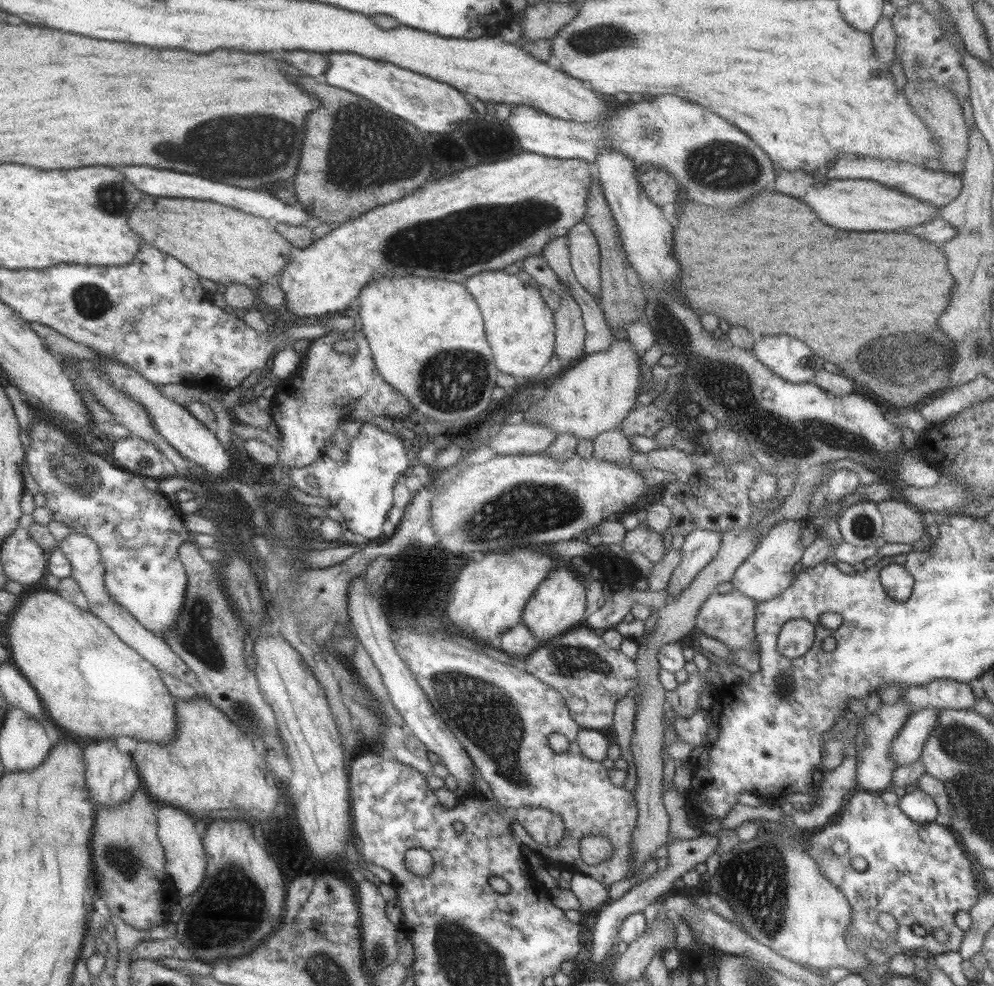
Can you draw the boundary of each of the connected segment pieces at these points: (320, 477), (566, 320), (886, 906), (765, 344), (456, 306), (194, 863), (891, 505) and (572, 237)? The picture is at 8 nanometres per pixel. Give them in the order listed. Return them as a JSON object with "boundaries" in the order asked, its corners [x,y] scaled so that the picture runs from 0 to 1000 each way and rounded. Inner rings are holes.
{"boundaries":[[[[369,427],[363,428],[359,441],[352,445],[349,460],[347,459],[347,468],[339,469],[325,460],[319,466],[318,470],[308,474],[293,475],[294,488],[301,497],[306,498],[308,501],[323,503],[333,509],[333,513],[337,513],[345,523],[345,535],[358,544],[379,546],[381,542],[383,544],[385,542],[385,531],[389,525],[391,515],[394,514],[394,496],[399,489],[404,487],[405,481],[412,476],[409,471],[407,454],[403,449],[401,444],[382,432]],[[311,483],[319,487],[320,493],[311,493],[311,489],[309,489]]],[[[567,292],[563,309],[557,315],[557,359],[566,373],[574,371],[588,360],[588,329],[581,308]]],[[[870,801],[858,802],[848,814],[845,822],[846,831],[842,836],[836,836],[820,846],[813,845],[808,864],[815,868],[819,876],[823,878],[826,888],[829,888],[836,897],[839,897],[849,909],[855,921],[855,934],[853,937],[853,953],[857,961],[867,963],[872,977],[886,979],[894,976],[900,968],[920,963],[935,966],[937,969],[949,968],[949,966],[964,966],[969,953],[970,945],[959,935],[959,928],[964,923],[975,925],[984,912],[981,890],[977,885],[978,873],[964,855],[963,848],[946,835],[921,835],[908,827],[903,816],[890,815],[886,812],[884,804],[876,804]],[[865,868],[872,875],[868,883],[859,882],[856,879],[856,870]],[[891,925],[898,929],[902,935],[899,948],[895,948],[884,940],[882,927]],[[949,942],[954,953],[947,956],[939,951],[939,943]],[[880,955],[892,959],[886,966]]],[[[768,341],[758,357],[770,373],[796,389],[816,388],[819,379],[828,373],[824,361],[818,361],[806,345],[794,341]]],[[[418,280],[383,281],[368,288],[360,302],[363,337],[374,356],[378,374],[415,414],[424,416],[426,422],[444,428],[458,428],[484,420],[490,410],[495,409],[492,402],[502,377],[498,375],[494,355],[488,347],[485,320],[466,288]]],[[[167,815],[162,818],[159,826],[159,848],[165,856],[167,862],[167,880],[169,885],[175,890],[177,901],[182,909],[190,909],[194,907],[198,901],[204,897],[208,888],[209,868],[205,853],[203,853],[198,838],[196,838],[197,830],[188,826],[183,818],[177,818],[172,815]]],[[[903,505],[881,509],[887,523],[887,546],[891,550],[918,552],[931,541],[928,520]]],[[[587,225],[571,235],[572,268],[580,286],[596,300],[604,298],[604,258],[601,243]]]]}

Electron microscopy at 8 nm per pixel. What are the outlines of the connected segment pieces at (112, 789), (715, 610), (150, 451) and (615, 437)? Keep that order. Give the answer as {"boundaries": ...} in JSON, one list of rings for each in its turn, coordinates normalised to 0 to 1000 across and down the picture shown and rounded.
{"boundaries":[[[[98,751],[85,759],[86,771],[89,775],[89,795],[94,812],[98,817],[117,818],[133,810],[141,800],[144,790],[137,777],[135,766],[120,761],[121,752]]],[[[738,596],[730,601],[716,601],[711,605],[711,609],[707,610],[705,617],[700,625],[700,639],[705,640],[707,643],[718,647],[719,649],[726,651],[730,656],[735,658],[756,658],[759,659],[762,656],[761,653],[757,653],[756,649],[760,647],[759,643],[759,625],[760,625],[761,610],[756,606],[752,606],[748,602],[745,602]]],[[[127,443],[113,449],[113,462],[120,473],[144,483],[166,485],[166,465],[153,448],[142,443]]],[[[625,432],[606,438],[596,446],[596,462],[622,473],[627,472],[627,463],[637,455],[634,446],[626,439]]]]}

